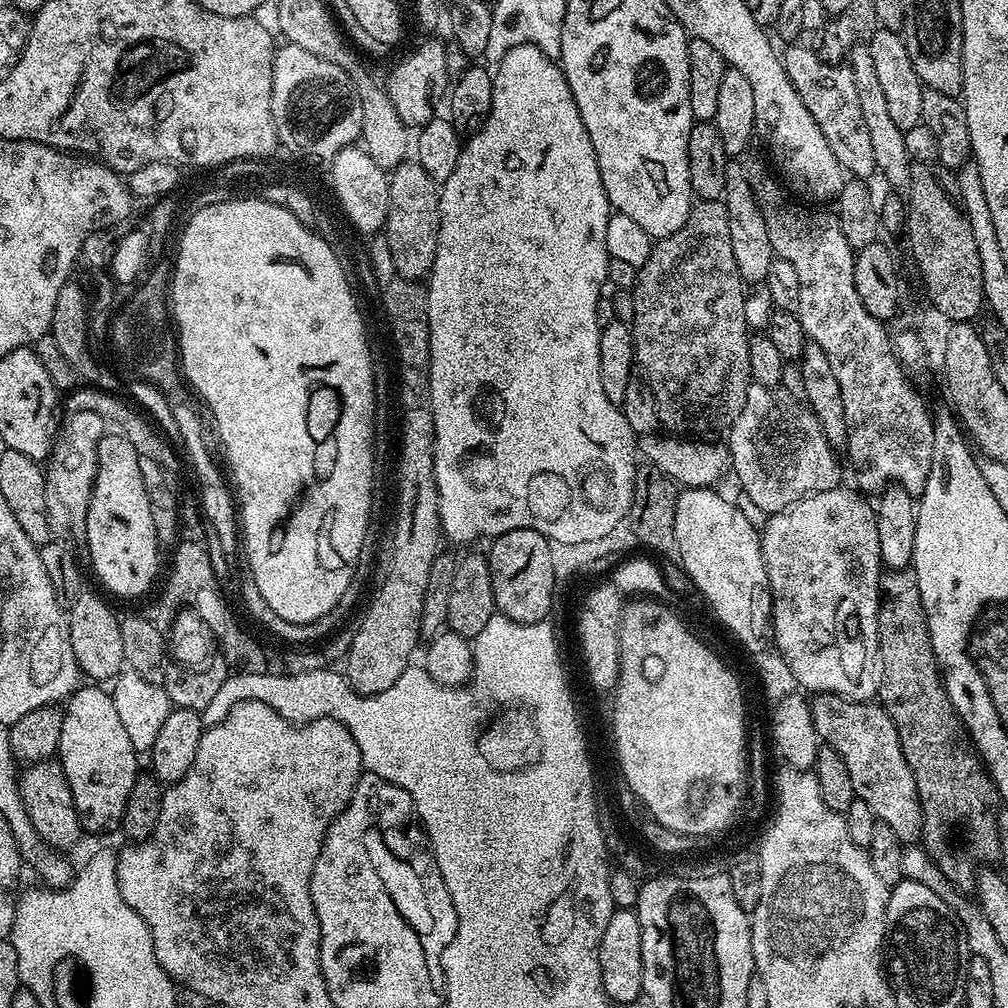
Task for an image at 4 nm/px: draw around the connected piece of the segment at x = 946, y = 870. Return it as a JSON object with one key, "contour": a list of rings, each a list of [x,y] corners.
{"contour":[[[911,567],[888,570],[881,575],[878,626],[881,662],[878,700],[898,730],[902,754],[906,754],[906,762],[914,774],[920,809],[924,815],[920,831],[922,847],[935,866],[942,870],[948,883],[960,890],[971,889],[978,873],[999,861],[998,818],[1002,811],[1002,801],[996,784],[972,745],[972,737],[944,688],[944,677],[930,642],[928,619],[922,606],[922,590],[918,590],[918,578]]]}

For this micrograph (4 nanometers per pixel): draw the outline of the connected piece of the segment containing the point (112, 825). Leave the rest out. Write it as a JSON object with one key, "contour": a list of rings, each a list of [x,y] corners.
{"contour":[[[88,687],[92,688],[78,688],[66,701],[58,759],[74,794],[81,829],[85,833],[116,832],[121,827],[127,798],[138,777],[138,753],[130,746],[130,737],[122,727],[118,710],[114,710],[111,695],[100,689],[103,687]]]}

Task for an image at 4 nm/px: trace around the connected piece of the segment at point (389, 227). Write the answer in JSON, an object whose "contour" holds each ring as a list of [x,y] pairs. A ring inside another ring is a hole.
{"contour":[[[408,158],[391,169],[388,177],[388,217],[382,229],[399,279],[420,282],[429,275],[438,250],[439,233],[440,190],[437,181],[432,180],[415,159]]]}

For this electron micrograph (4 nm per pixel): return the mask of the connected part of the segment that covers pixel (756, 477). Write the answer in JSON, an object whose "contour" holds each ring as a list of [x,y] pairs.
{"contour":[[[752,383],[746,390],[742,414],[726,432],[731,471],[740,479],[739,487],[769,514],[842,484],[837,449],[819,418],[797,393],[796,396],[784,386],[767,388]]]}

